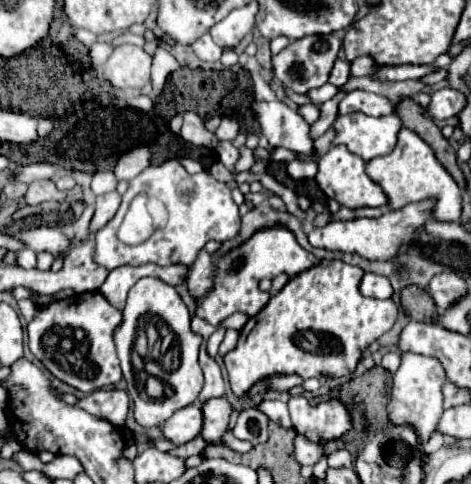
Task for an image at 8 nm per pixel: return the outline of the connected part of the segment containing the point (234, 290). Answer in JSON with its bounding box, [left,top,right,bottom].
[197,228,319,326]

